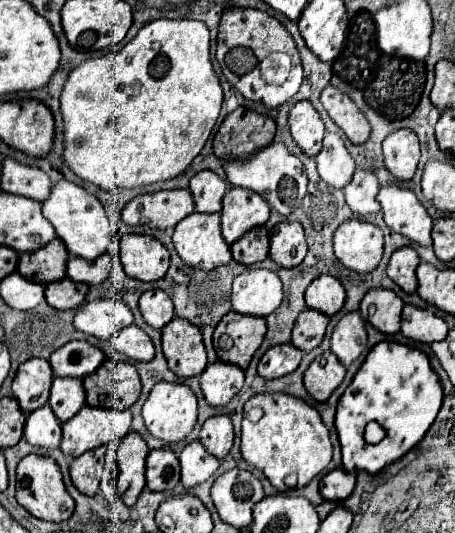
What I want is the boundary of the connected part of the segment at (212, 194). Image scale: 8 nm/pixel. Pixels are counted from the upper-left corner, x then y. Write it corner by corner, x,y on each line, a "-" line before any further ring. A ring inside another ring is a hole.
199,171
191,179
191,193
195,197
195,211
221,213
221,201
227,191
227,183
213,171

